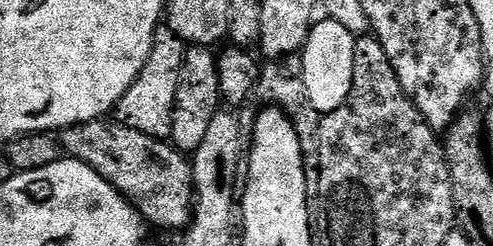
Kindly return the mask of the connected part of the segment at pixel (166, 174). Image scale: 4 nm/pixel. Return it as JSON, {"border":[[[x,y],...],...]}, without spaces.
{"border":[[[108,118],[65,128],[58,139],[61,149],[71,159],[81,160],[110,182],[151,227],[153,224],[156,228],[184,230],[192,223],[192,166],[171,143],[155,140],[142,134],[142,130],[130,130],[130,126]]]}

